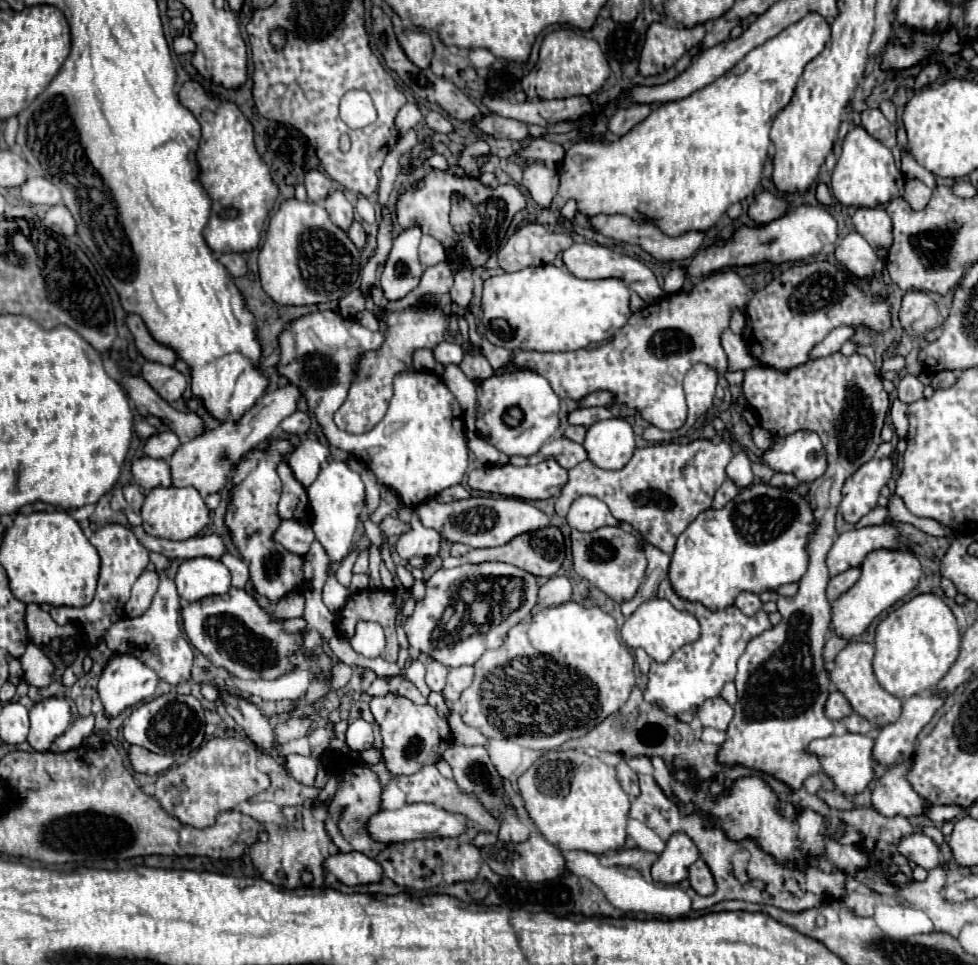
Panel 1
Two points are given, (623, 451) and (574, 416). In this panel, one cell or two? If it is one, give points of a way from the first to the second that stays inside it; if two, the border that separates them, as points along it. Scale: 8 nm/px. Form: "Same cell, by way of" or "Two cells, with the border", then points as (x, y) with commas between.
Two cells, with the border (587, 428), (591, 427), (591, 425), (594, 425), (595, 423), (607, 419), (612, 419), (614, 416)

